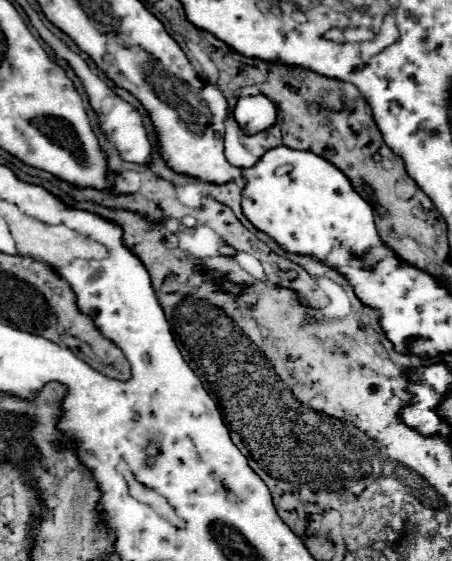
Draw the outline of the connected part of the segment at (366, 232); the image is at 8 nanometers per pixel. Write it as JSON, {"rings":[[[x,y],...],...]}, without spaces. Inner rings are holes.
{"rings":[[[278,146],[268,150],[262,158],[272,158],[276,167],[267,166],[264,168],[274,168],[274,176],[282,178],[282,184],[246,184],[242,190],[242,210],[244,216],[262,232],[272,236],[284,250],[288,252],[298,252],[298,254],[310,254],[311,257],[318,258],[326,262],[334,240],[340,240],[342,246],[350,248],[356,256],[364,256],[368,248],[378,246],[380,236],[374,226],[374,214],[370,204],[352,188],[352,184],[344,184],[346,174],[338,170],[332,162],[326,158],[308,152],[308,150],[292,150],[286,146]],[[280,160],[286,160],[282,169],[277,169]]]}

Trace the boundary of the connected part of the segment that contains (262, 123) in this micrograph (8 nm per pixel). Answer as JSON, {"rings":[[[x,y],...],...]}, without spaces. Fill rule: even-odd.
{"rings":[[[260,94],[259,99],[256,98],[256,96],[248,98],[249,100],[251,99],[253,106],[246,106],[246,110],[234,110],[234,118],[242,126],[242,130],[248,132],[248,134],[256,134],[260,130],[268,130],[278,120],[276,102],[270,100],[264,94]]]}

